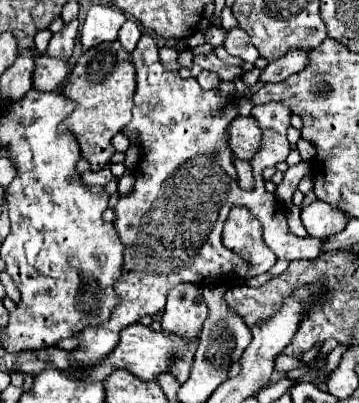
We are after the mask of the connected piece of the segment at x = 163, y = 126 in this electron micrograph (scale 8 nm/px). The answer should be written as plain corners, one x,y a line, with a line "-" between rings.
142,35
136,49
132,51
132,61
138,73
138,89
134,95
134,109
132,121
124,127
124,135
130,141
136,141
142,149
142,159
136,169
136,183
128,195
122,195
116,205
116,219
114,227
118,237
124,245
124,265
122,273
114,283
114,291
118,295
118,305
112,309
110,319
100,323
100,327
84,327
76,331
74,337
78,339
78,347
68,351
68,361
76,365
76,369
86,371
98,365
100,361
110,355
118,345
118,333
138,323
144,315
156,315
164,309
166,293
172,285
178,283
196,283
206,285
210,281
232,281
234,277
246,277
250,271
250,263
244,261
234,251
226,249
222,243
222,227
228,219
232,207
246,207
260,223
262,223
262,239
264,243
284,261
312,261
320,255
322,243
320,239
300,239
290,233
284,207
276,201
274,193
264,189
264,179
254,179
254,189
246,191
238,185
238,175
234,169
236,155
228,145
228,125
232,119
238,117
238,105
220,93
220,89
202,91
196,85
194,77
182,79
178,73
166,71
160,57
158,45
150,35

